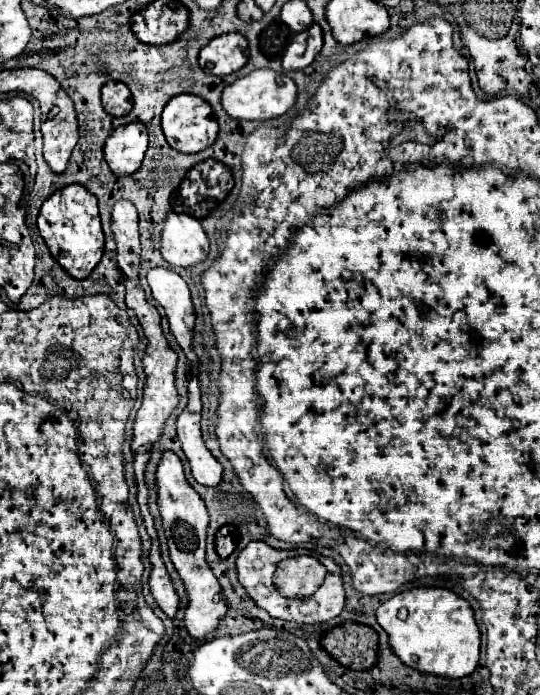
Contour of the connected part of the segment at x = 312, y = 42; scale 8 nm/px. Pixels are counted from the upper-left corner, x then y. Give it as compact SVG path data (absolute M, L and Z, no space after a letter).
M318 24L298 32L282 54L282 68L284 70L302 70L314 62L322 48L322 30Z

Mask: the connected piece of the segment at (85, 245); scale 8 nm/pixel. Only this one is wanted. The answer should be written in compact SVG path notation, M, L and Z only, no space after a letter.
M80 184L56 190L48 200L44 200L38 214L38 230L54 260L76 280L88 278L88 274L104 254L104 234L98 214L98 202Z

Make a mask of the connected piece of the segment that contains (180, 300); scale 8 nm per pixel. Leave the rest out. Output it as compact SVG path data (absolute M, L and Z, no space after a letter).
M168 268L148 270L148 284L150 284L154 300L166 310L170 332L174 334L180 348L186 352L186 358L198 360L190 348L192 326L194 326L196 314L194 314L194 306L190 300L188 284L182 280L180 274Z

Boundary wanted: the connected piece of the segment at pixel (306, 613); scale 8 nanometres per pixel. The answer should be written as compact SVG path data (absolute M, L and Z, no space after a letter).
M250 542L240 556L236 558L236 572L238 572L238 580L244 586L246 594L256 602L258 608L266 610L272 618L280 618L280 620L294 620L300 624L322 624L328 622L332 618L336 618L346 604L344 598L344 586L342 586L342 576L340 576L340 568L334 564L332 558L324 558L318 556L318 562L328 570L326 578L322 582L322 586L306 598L284 598L278 588L272 582L272 572L276 572L278 562L286 560L286 558L294 558L298 556L298 550L276 550L270 548L266 542Z

